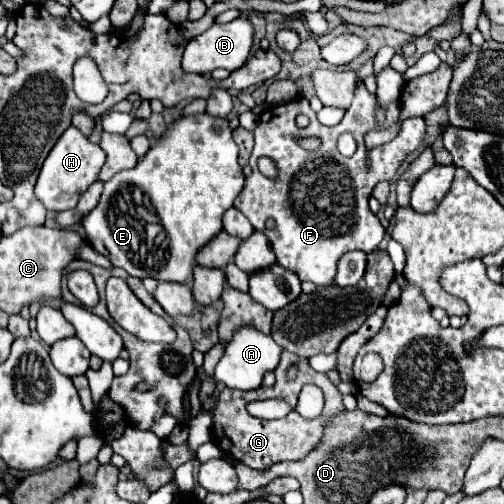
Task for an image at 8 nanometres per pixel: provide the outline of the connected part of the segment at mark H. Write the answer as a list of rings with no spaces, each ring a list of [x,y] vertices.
[[[68,127],[62,137],[56,141],[56,145],[52,147],[52,151],[48,153],[44,165],[42,165],[42,171],[38,175],[38,181],[36,181],[36,187],[34,187],[34,193],[36,197],[42,201],[42,205],[48,209],[48,211],[64,211],[64,209],[72,209],[76,207],[80,195],[98,179],[98,173],[104,165],[104,151],[90,143],[88,137],[84,137],[76,127]]]

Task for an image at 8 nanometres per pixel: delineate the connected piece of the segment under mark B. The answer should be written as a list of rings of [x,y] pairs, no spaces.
[[[234,19],[224,25],[214,23],[208,31],[194,37],[186,45],[186,51],[182,57],[182,69],[186,73],[196,73],[196,75],[210,75],[218,67],[236,71],[246,63],[250,47],[252,47],[252,23],[248,19]]]

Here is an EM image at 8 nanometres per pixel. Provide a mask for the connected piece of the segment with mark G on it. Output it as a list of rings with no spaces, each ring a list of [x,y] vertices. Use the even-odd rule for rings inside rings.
[[[282,351],[280,363],[276,367],[276,383],[274,383],[274,387],[258,387],[258,389],[250,389],[250,391],[224,389],[220,393],[220,401],[216,405],[214,425],[212,425],[214,441],[224,453],[232,455],[236,461],[240,461],[240,463],[244,463],[244,465],[248,465],[252,469],[266,469],[266,467],[270,467],[272,463],[278,463],[278,461],[304,459],[312,451],[312,447],[316,447],[322,441],[324,429],[330,423],[330,419],[346,411],[346,407],[342,403],[342,393],[330,383],[326,373],[314,371],[308,365],[308,359],[304,359],[304,357],[296,357],[294,361],[298,363],[298,369],[300,369],[298,377],[294,381],[286,379],[286,367],[290,365],[290,351]],[[304,383],[318,385],[324,391],[324,397],[326,397],[322,415],[312,419],[312,421],[302,419],[300,413],[294,409],[296,401],[298,401],[298,393],[300,393]],[[254,399],[284,399],[286,403],[290,403],[292,411],[284,419],[276,419],[276,421],[256,419],[256,417],[250,417],[248,411],[246,411],[246,403],[254,401]]]

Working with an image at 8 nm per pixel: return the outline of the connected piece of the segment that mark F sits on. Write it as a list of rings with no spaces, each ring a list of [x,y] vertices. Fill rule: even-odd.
[[[360,83],[352,107],[334,127],[322,125],[308,101],[304,97],[298,97],[294,101],[282,103],[280,107],[266,107],[254,129],[256,145],[250,157],[252,175],[246,177],[246,185],[236,197],[234,207],[248,217],[256,231],[264,231],[264,235],[272,243],[278,263],[284,269],[296,273],[302,281],[312,281],[318,287],[328,287],[334,283],[336,265],[344,253],[354,249],[366,249],[366,253],[372,253],[378,249],[384,227],[370,211],[368,197],[378,181],[390,181],[396,175],[406,155],[418,149],[426,135],[426,123],[422,117],[400,121],[400,105],[398,101],[392,103],[386,109],[386,121],[382,127],[398,123],[400,131],[390,143],[374,147],[370,155],[370,169],[366,169],[368,153],[364,147],[364,135],[372,129],[378,129],[378,125],[374,123],[374,107],[376,97],[366,91],[364,83]],[[300,113],[310,117],[310,125],[304,129],[296,125],[296,115]],[[346,131],[352,133],[354,139],[358,139],[358,149],[352,157],[342,157],[336,149],[338,137]],[[294,135],[318,135],[322,139],[320,153],[308,153],[306,149],[298,147]],[[260,157],[270,157],[276,161],[280,171],[276,179],[268,179],[258,171]],[[268,215],[272,215],[276,221],[274,229],[264,227],[264,219]]]

